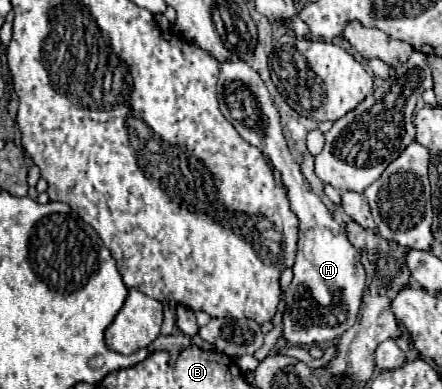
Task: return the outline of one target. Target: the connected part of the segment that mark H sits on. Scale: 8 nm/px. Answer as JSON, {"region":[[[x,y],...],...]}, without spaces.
{"region":[[[245,62],[221,64],[217,84],[217,98],[223,116],[233,124],[243,140],[259,148],[269,164],[279,170],[291,212],[299,218],[297,260],[293,264],[293,282],[285,290],[283,338],[293,346],[323,346],[347,332],[359,314],[361,296],[365,288],[365,270],[359,260],[359,250],[349,242],[345,230],[329,214],[317,194],[311,192],[297,160],[293,158],[283,136],[279,112],[269,96],[259,72]]]}

